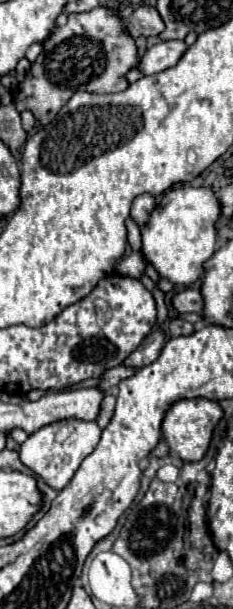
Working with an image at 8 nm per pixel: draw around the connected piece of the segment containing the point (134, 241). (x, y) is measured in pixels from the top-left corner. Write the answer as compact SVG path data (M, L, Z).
M128 217L125 223L128 231L128 236L127 236L128 244L131 246L133 251L138 252L142 247L140 228L131 219L131 217Z

